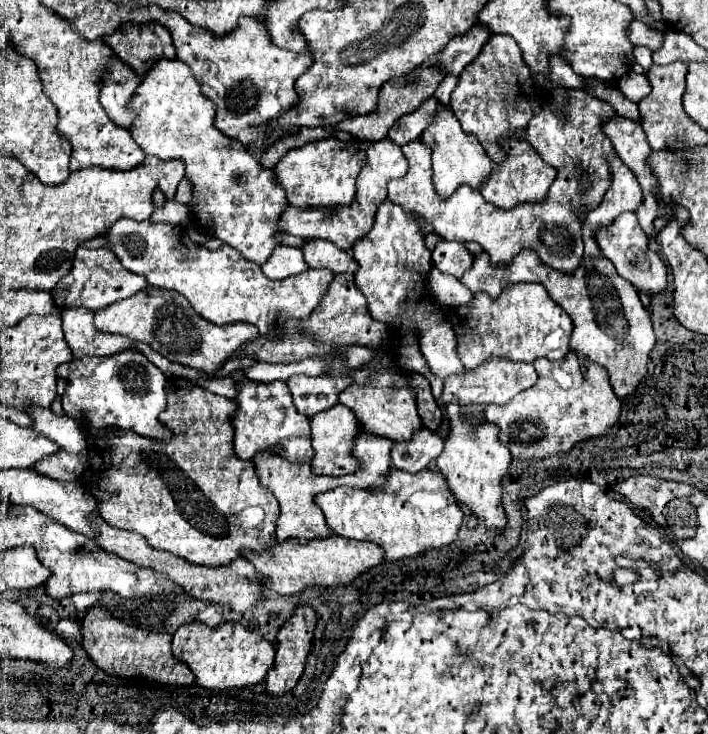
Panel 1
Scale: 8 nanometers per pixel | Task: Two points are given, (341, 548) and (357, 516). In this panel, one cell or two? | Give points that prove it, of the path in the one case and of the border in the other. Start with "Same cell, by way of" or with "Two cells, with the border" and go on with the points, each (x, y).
Two cells, with the border (333, 534), (341, 535), (342, 537), (348, 539), (355, 539), (356, 541), (367, 541), (379, 545), (379, 548), (383, 549), (383, 562)

